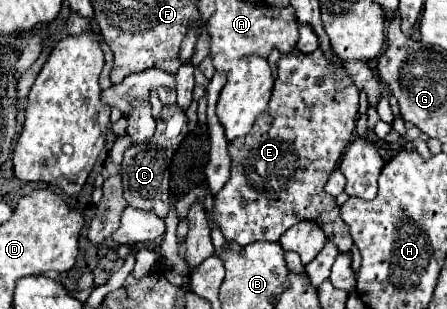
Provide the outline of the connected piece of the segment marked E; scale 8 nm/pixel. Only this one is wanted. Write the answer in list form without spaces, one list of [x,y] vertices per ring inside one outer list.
[[[294,47],[290,53],[286,53],[286,55],[282,55],[282,57],[278,59],[276,67],[278,67],[278,77],[276,77],[276,83],[274,83],[274,91],[272,91],[272,99],[270,99],[270,105],[268,105],[268,113],[264,113],[264,115],[256,121],[254,129],[252,129],[246,137],[238,137],[238,139],[234,139],[234,141],[228,145],[228,153],[230,153],[230,159],[232,159],[232,169],[230,169],[230,179],[228,179],[228,183],[226,183],[226,185],[222,187],[222,191],[216,193],[216,197],[214,197],[214,215],[216,215],[216,221],[218,221],[222,233],[224,233],[224,237],[226,237],[228,241],[236,241],[238,245],[248,245],[248,243],[254,243],[254,241],[278,241],[280,235],[282,235],[288,227],[292,227],[294,223],[298,223],[298,221],[302,221],[302,219],[312,219],[312,221],[316,221],[316,223],[324,229],[326,237],[328,237],[340,251],[350,251],[350,247],[352,247],[350,229],[348,229],[348,225],[340,219],[340,207],[338,207],[336,199],[324,191],[324,185],[326,185],[328,177],[332,175],[332,171],[336,169],[338,159],[342,157],[346,145],[354,139],[354,133],[356,133],[356,113],[358,113],[358,87],[356,87],[356,85],[348,85],[348,87],[342,87],[342,89],[338,87],[338,83],[340,83],[340,81],[346,81],[350,75],[348,75],[348,71],[346,71],[342,65],[336,65],[336,63],[328,61],[326,55],[324,55],[324,51],[322,51],[322,47],[318,47],[318,49],[312,51],[312,53],[302,53],[298,47]]]

